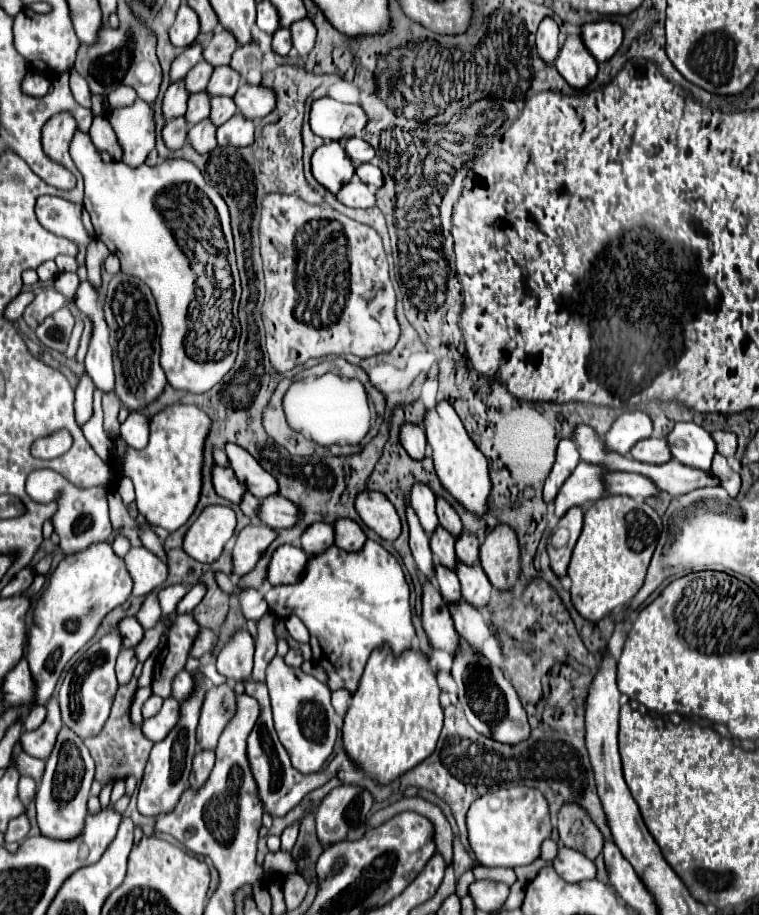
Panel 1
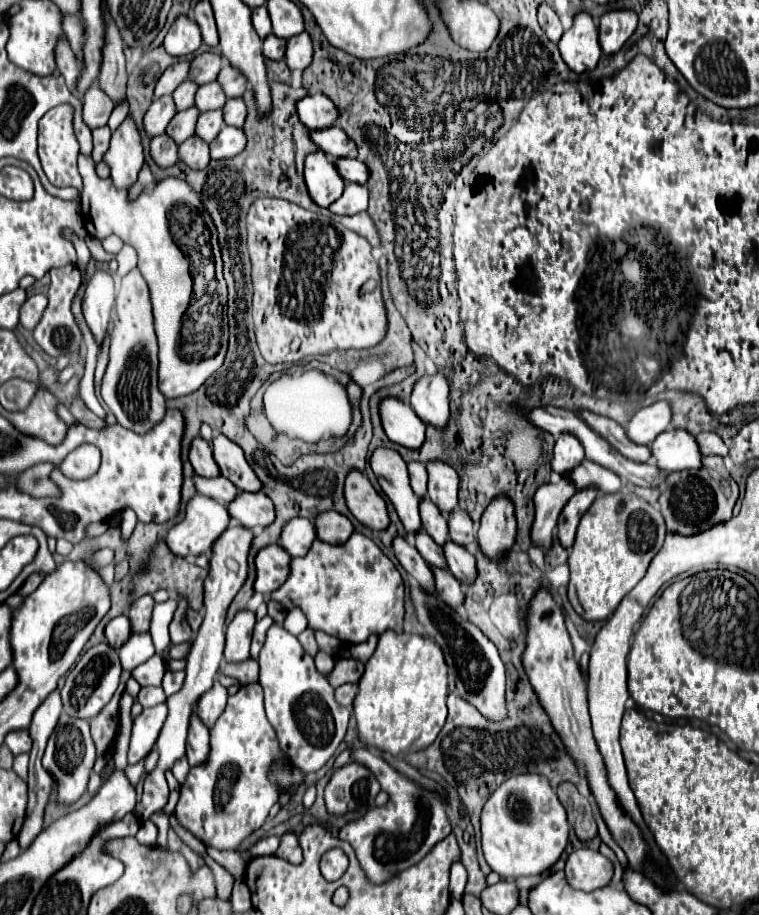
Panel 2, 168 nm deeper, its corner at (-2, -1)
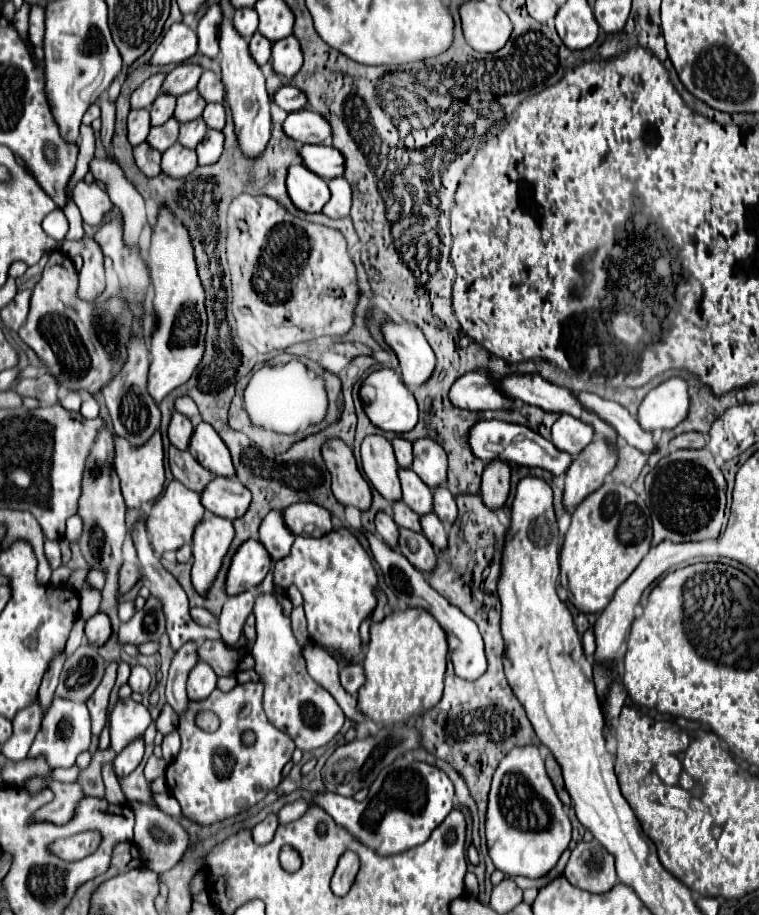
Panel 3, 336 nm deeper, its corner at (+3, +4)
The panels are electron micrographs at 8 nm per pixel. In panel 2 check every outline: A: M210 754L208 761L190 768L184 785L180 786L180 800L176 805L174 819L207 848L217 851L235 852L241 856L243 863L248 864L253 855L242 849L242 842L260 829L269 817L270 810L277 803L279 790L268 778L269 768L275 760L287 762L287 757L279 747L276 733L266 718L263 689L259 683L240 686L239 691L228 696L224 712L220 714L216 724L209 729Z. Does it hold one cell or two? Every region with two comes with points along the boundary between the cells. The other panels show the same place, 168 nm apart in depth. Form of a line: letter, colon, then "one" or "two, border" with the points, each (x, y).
A: one

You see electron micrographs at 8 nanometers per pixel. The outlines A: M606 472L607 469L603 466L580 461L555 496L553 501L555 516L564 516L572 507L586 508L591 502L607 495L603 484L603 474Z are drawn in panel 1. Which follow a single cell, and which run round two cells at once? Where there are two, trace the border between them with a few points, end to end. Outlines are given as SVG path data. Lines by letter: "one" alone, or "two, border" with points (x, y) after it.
A: one

